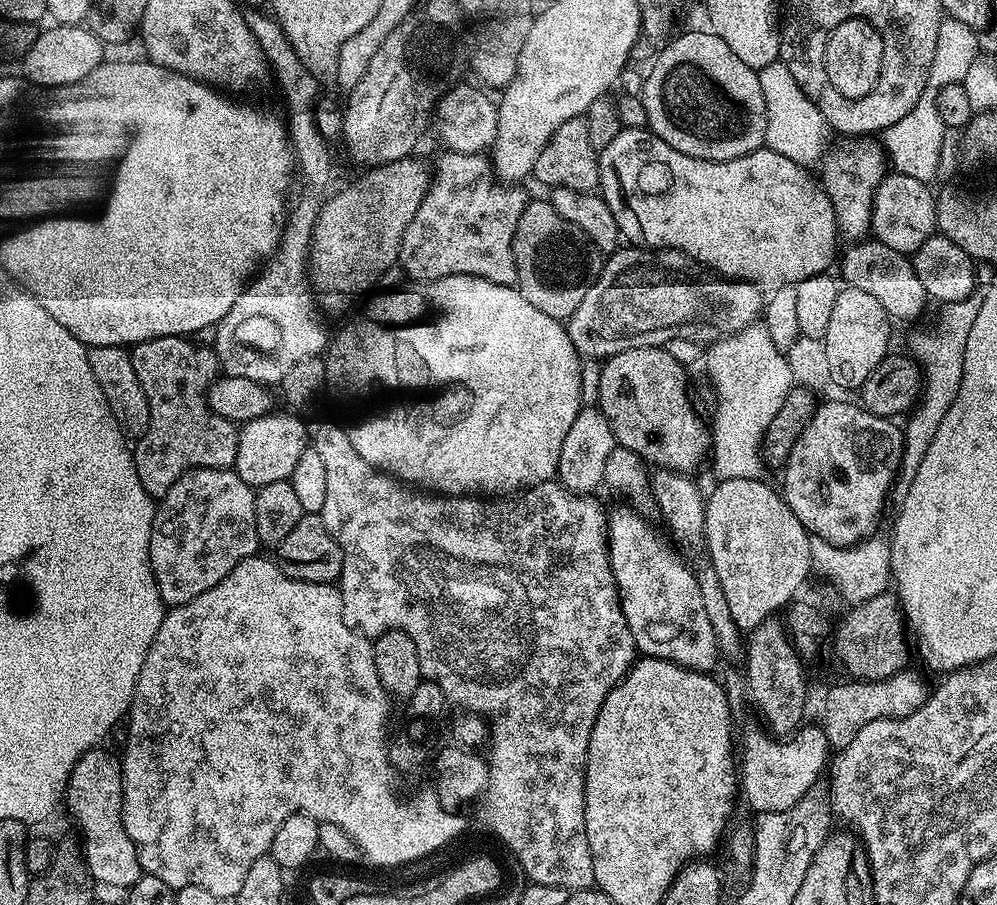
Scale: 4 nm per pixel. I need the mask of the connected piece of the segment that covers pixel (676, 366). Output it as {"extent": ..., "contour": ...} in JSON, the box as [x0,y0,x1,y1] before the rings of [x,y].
{"extent":[598,348,710,474],"contour":[[[635,348],[634,350],[626,350],[622,354],[609,356],[607,360],[603,361],[600,370],[600,398],[598,407],[600,411],[604,413],[604,417],[610,422],[612,433],[619,447],[633,451],[634,454],[640,456],[641,461],[647,462],[647,460],[649,460],[650,463],[654,464],[653,466],[659,466],[661,469],[668,469],[672,472],[683,474],[692,474],[703,460],[705,463],[705,461],[709,459],[710,428],[707,423],[704,425],[703,422],[700,421],[699,414],[692,409],[692,400],[688,397],[688,376],[684,372],[687,372],[685,365],[675,360],[664,348]]]}

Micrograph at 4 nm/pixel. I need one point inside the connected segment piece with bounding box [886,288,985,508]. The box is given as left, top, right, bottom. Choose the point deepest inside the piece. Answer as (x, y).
(940, 353)

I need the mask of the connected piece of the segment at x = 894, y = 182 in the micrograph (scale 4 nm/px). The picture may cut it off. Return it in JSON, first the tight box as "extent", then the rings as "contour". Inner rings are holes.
{"extent":[871,174,936,254],"contour":[[[899,174],[885,175],[876,191],[876,201],[872,207],[871,235],[880,240],[890,250],[913,254],[926,242],[936,227],[936,196],[929,185],[918,178]]]}

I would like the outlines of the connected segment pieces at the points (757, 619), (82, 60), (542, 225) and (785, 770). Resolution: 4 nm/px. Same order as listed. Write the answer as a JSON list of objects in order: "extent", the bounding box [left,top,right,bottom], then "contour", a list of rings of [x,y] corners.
[{"extent":[703,478,813,634],"contour":[[[750,478],[721,480],[712,493],[707,493],[704,505],[703,543],[708,548],[708,560],[722,584],[733,622],[744,634],[750,634],[762,622],[773,619],[779,608],[787,609],[797,599],[796,591],[813,575],[809,532],[798,522],[783,495],[764,483],[763,479]]]},{"extent":[22,24,106,88],"contour":[[[56,24],[41,31],[22,58],[23,79],[38,88],[65,88],[74,82],[82,82],[90,70],[105,63],[106,45],[91,27],[79,24]]]},{"extent":[512,199,598,322],"contour":[[[529,199],[528,205],[522,210],[522,218],[518,218],[518,226],[514,230],[514,242],[512,243],[512,253],[516,263],[516,283],[522,298],[530,302],[530,306],[538,306],[542,314],[550,314],[550,318],[567,322],[578,310],[582,298],[586,298],[586,290],[596,281],[598,275],[597,253],[591,244],[572,227],[558,210],[547,199]]]},{"extent":[738,726,830,814],"contour":[[[819,726],[801,727],[787,742],[776,738],[767,739],[746,737],[744,757],[738,760],[738,788],[742,796],[744,792],[745,802],[756,814],[785,812],[793,808],[809,790],[817,787],[819,780],[816,779],[823,772],[825,775],[830,760],[828,740],[824,736],[824,729]]]}]

